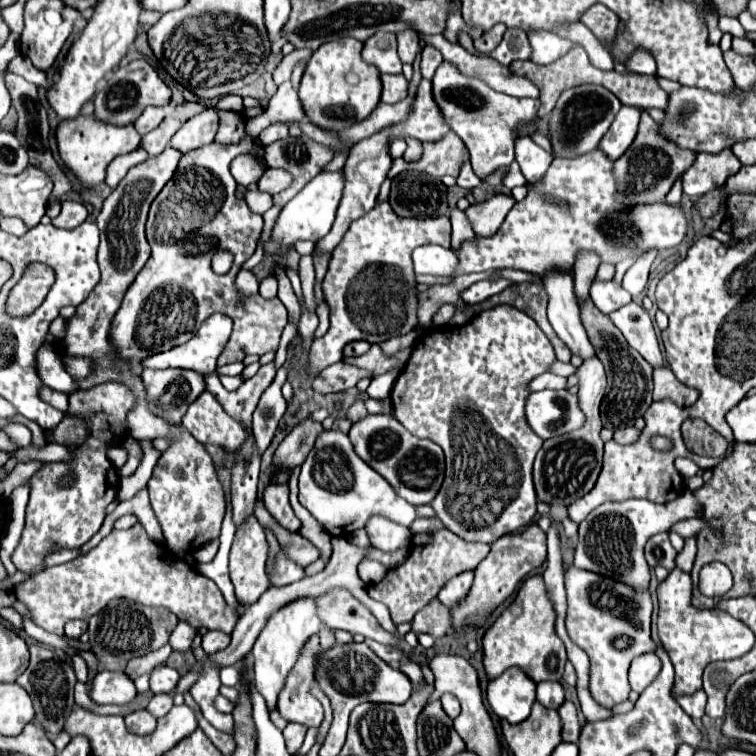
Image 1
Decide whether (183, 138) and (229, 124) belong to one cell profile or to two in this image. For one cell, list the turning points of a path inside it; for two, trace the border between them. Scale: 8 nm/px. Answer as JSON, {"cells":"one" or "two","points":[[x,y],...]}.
{"cells":"two","points":[[214,142],[219,127],[218,117]]}

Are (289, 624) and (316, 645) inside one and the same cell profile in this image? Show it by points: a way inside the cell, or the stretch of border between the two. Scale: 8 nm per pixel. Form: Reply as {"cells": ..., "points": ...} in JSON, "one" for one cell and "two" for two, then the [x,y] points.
{"cells":"two","points":[[277,706],[279,692],[283,689],[285,678],[288,676],[290,669],[296,664],[300,651],[304,648],[306,641],[323,626]]}

